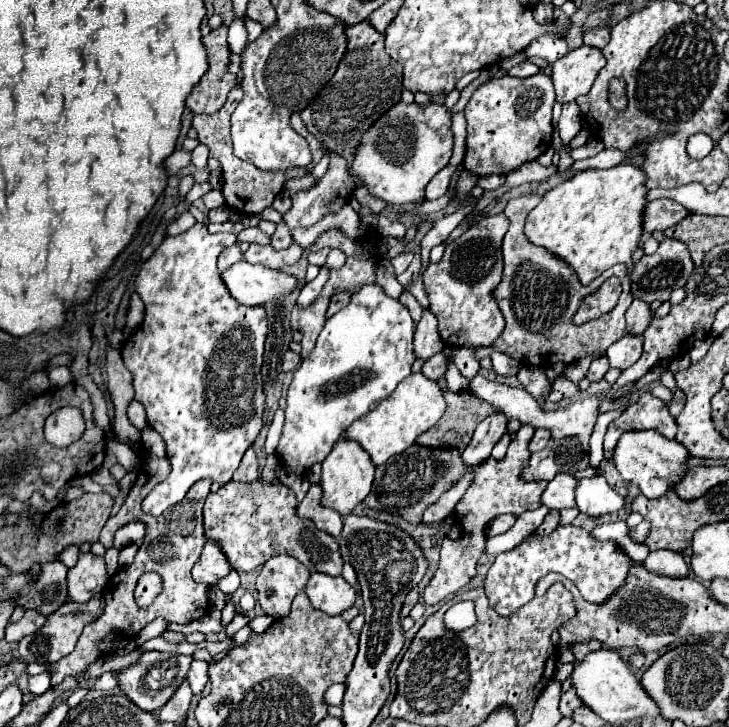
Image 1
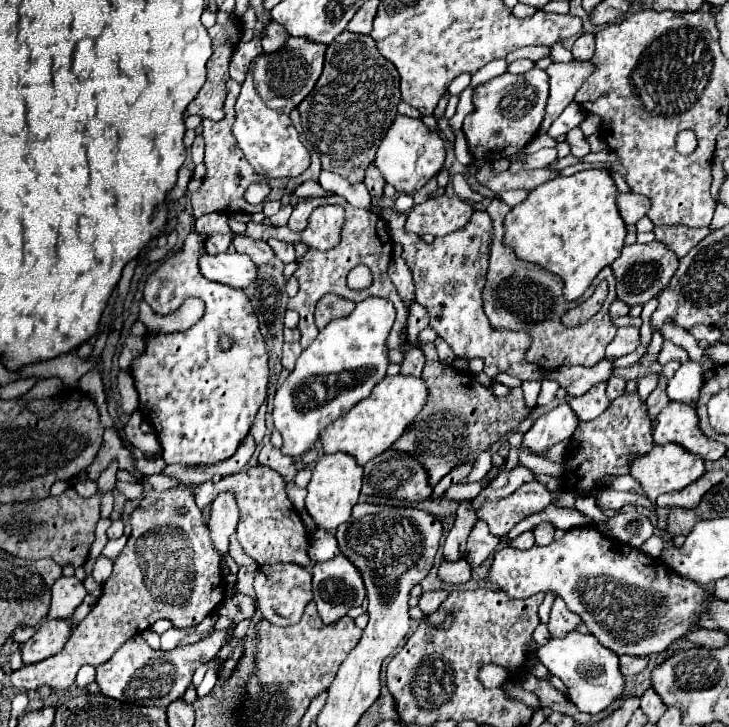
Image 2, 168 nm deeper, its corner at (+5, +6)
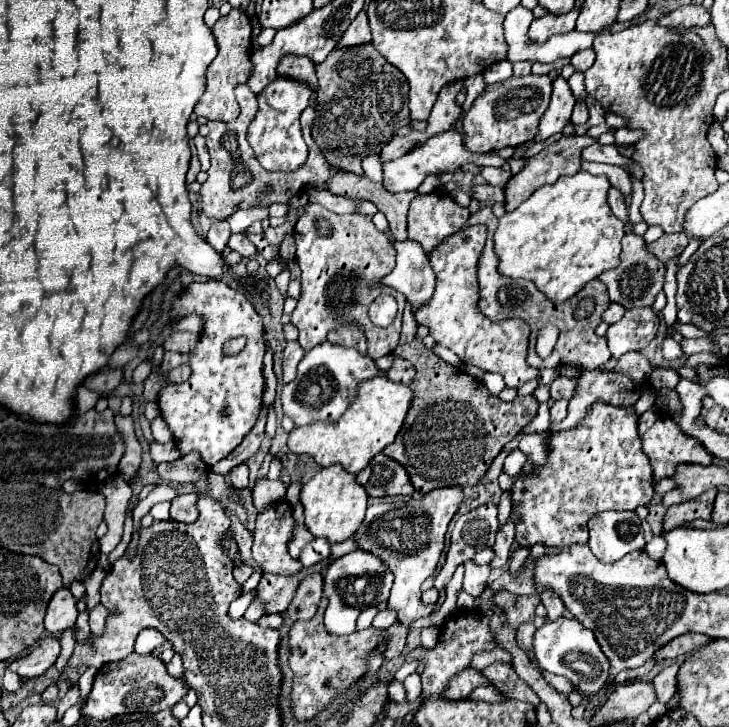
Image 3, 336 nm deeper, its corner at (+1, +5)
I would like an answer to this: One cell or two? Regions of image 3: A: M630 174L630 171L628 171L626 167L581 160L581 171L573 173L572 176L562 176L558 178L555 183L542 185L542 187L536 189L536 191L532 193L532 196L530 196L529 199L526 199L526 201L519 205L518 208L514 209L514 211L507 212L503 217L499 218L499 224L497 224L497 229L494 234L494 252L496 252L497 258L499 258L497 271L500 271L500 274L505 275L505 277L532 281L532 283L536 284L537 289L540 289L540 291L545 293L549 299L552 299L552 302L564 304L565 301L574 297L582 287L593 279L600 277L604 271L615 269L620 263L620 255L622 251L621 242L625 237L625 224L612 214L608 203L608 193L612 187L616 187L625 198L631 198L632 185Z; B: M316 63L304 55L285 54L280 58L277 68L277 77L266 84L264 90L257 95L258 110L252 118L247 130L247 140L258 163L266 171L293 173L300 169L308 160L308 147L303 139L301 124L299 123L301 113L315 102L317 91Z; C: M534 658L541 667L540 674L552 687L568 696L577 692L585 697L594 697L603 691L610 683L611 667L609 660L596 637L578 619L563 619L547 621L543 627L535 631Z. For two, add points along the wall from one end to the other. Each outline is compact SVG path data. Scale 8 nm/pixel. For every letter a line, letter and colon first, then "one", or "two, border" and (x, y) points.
A: two, border (581, 170), (586, 170), (594, 175), (603, 174), (613, 186)
B: two, border (277, 74), (304, 81), (312, 89), (310, 95), (311, 103)
C: two, border (541, 670), (544, 669), (564, 676), (582, 693)

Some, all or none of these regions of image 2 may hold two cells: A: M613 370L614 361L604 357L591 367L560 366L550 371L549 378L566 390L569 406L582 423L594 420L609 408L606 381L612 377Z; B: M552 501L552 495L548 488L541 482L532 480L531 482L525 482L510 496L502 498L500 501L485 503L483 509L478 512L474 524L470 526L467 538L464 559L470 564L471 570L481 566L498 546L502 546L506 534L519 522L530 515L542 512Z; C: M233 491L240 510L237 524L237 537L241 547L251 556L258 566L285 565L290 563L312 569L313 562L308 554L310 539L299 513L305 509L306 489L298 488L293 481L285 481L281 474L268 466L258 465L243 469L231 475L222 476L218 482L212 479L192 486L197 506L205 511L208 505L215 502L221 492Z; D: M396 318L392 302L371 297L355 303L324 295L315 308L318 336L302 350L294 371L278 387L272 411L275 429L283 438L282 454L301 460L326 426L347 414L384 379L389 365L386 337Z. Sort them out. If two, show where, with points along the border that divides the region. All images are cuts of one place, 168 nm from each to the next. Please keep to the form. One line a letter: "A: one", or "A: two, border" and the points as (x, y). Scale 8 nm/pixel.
A: two, border (605, 381), (598, 381), (581, 396), (568, 399)
B: two, border (476, 519), (481, 519), (489, 531), (502, 540)
C: two, border (285, 481), (287, 497), (299, 512)
D: two, border (356, 303), (348, 315), (329, 321), (319, 329)

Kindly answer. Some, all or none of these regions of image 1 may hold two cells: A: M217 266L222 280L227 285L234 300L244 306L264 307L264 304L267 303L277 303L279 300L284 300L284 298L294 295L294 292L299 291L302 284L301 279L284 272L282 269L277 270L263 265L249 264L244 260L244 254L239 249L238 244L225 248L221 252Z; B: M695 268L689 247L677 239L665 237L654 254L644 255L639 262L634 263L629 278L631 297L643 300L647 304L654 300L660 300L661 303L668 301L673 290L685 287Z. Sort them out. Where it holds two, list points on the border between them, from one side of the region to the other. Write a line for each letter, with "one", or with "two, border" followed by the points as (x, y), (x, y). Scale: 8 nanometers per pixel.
A: two, border (243, 260), (235, 262), (221, 273)
B: one

